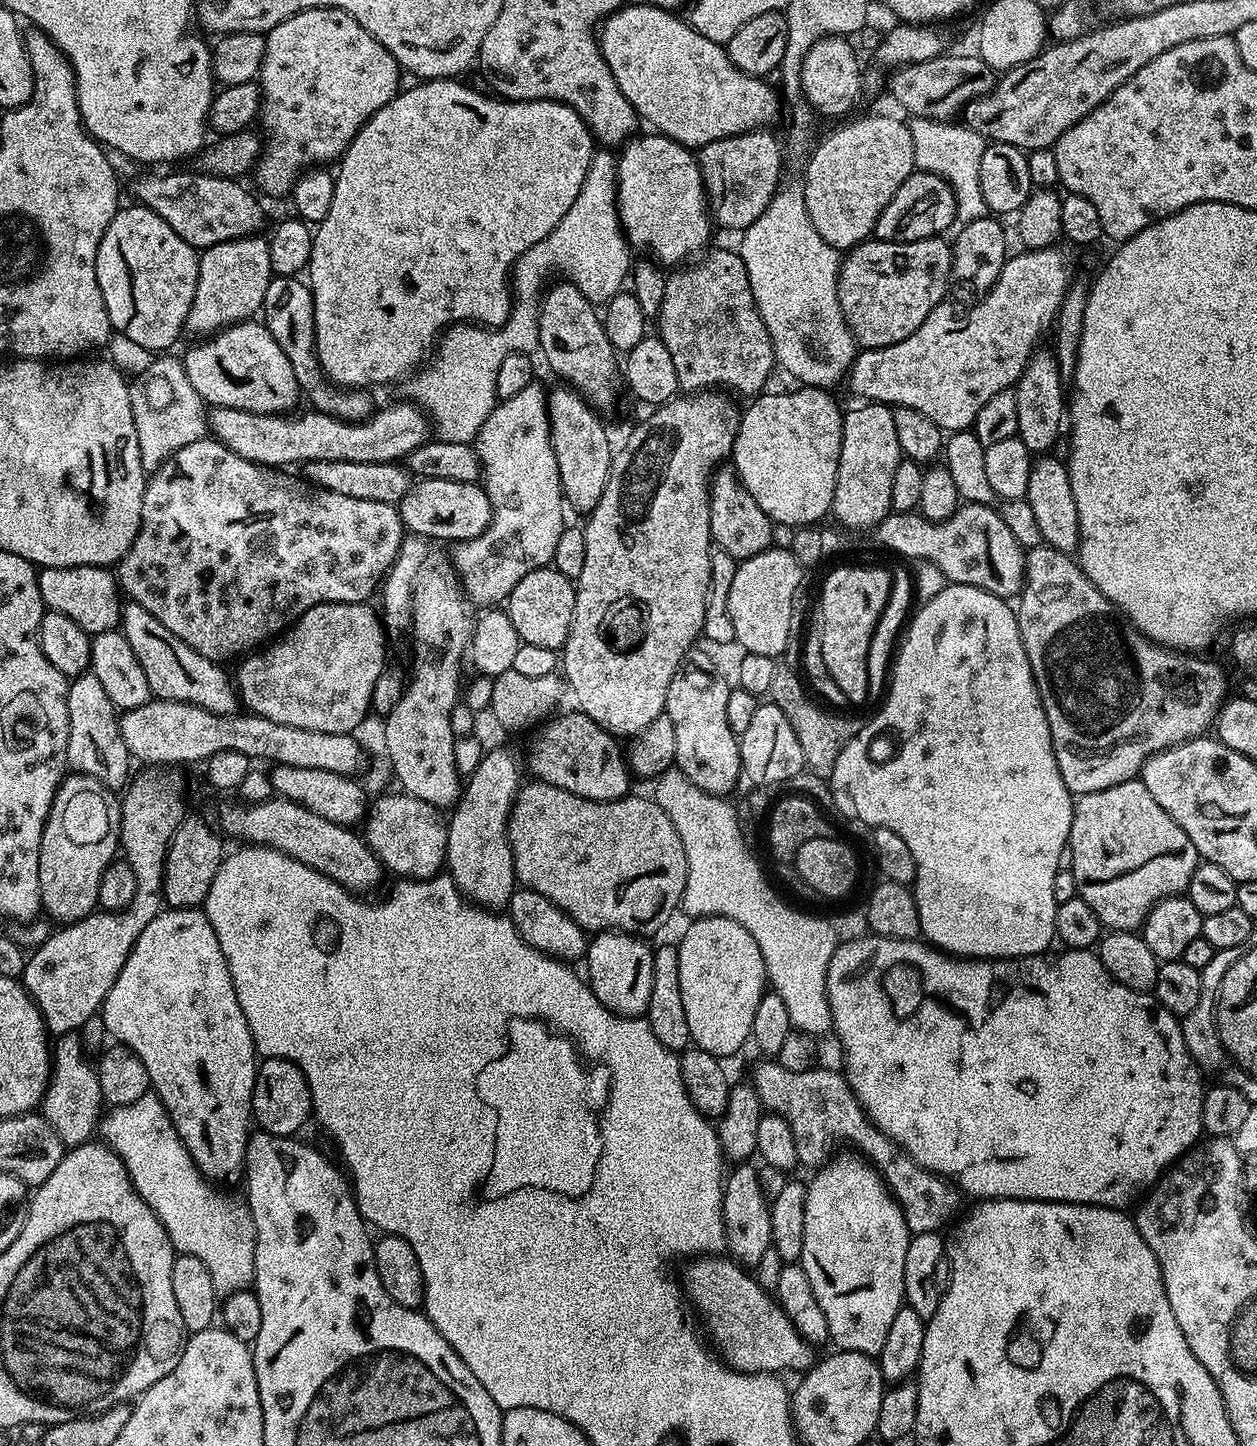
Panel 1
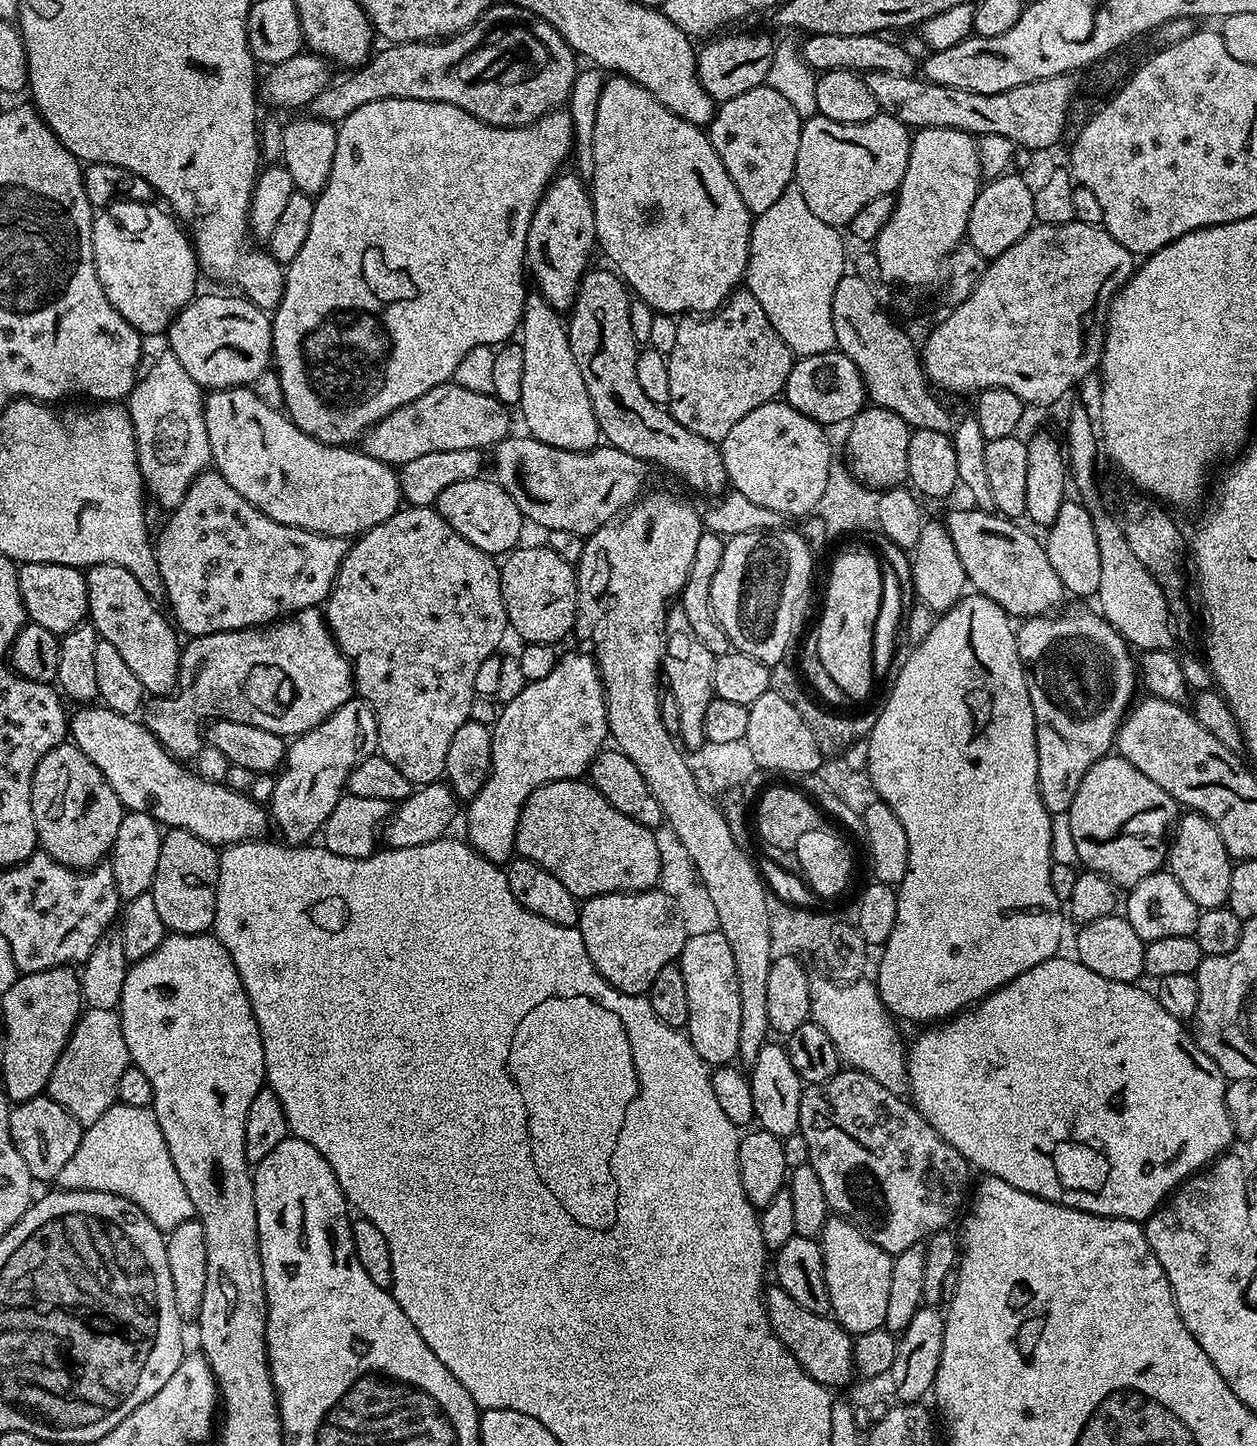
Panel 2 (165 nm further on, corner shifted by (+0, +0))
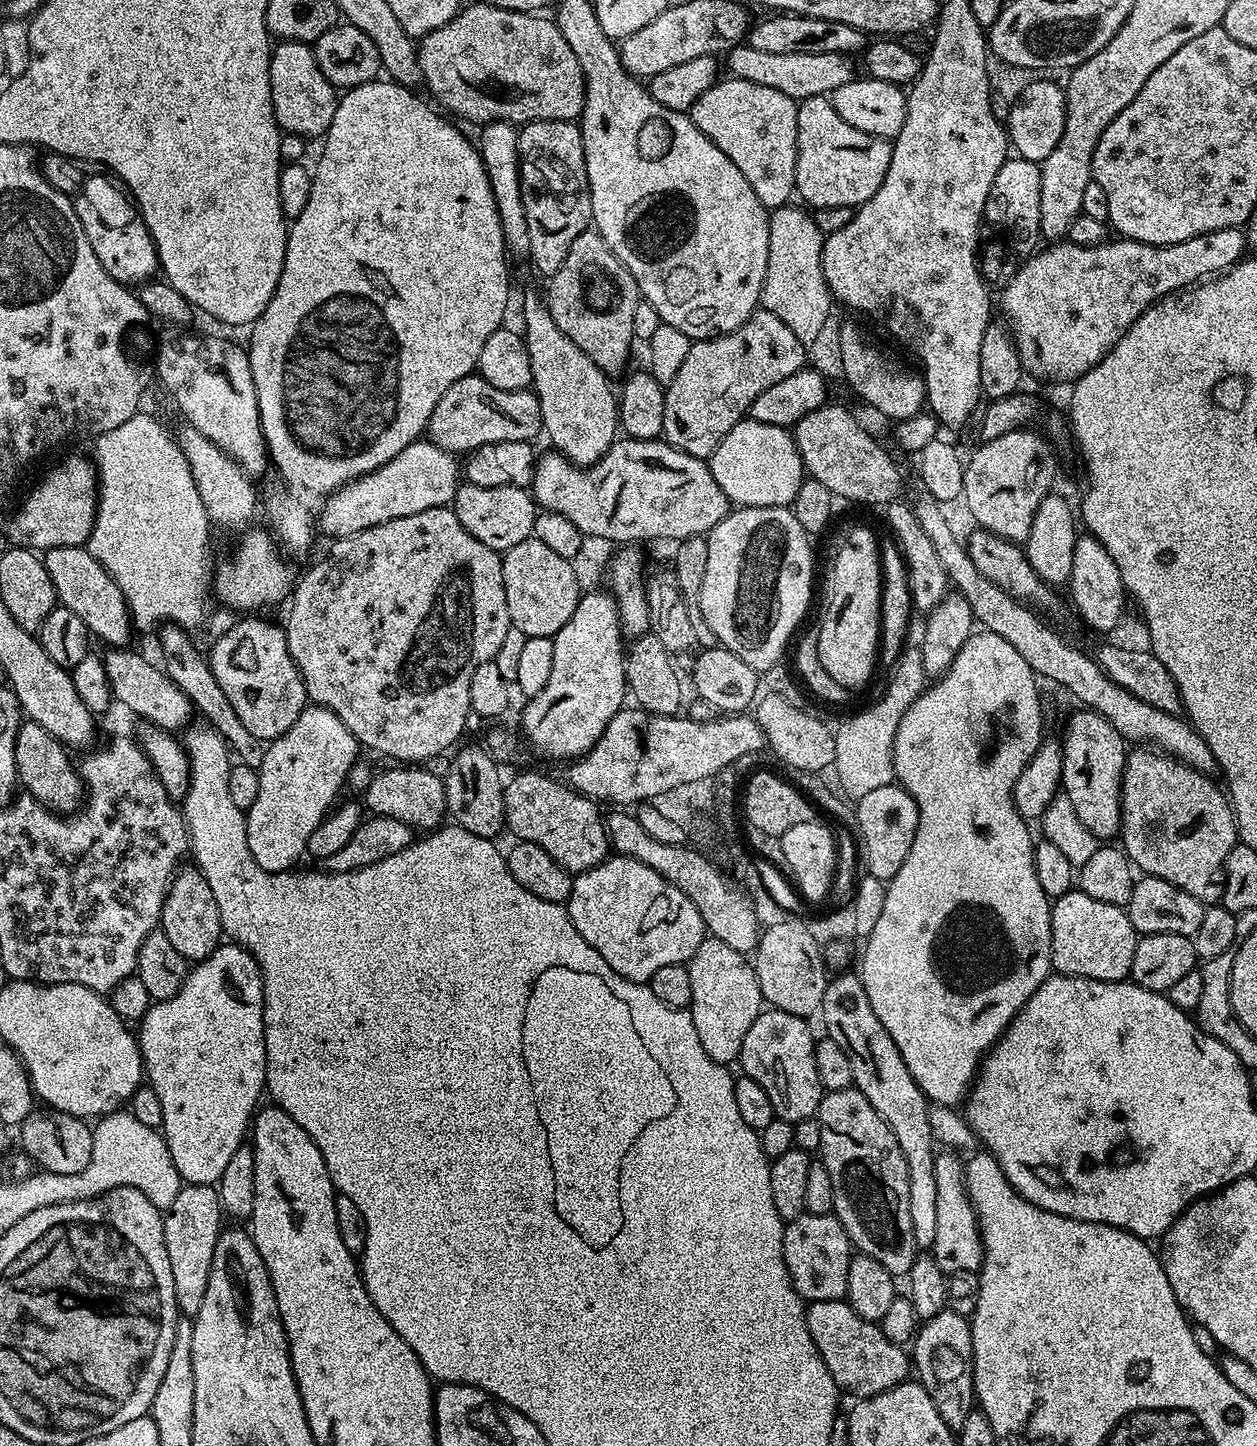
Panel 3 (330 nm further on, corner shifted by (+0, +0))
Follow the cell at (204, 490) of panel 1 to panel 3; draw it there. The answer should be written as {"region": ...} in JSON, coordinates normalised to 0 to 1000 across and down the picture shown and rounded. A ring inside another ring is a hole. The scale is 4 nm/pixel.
{"region":[[[197,367],[188,376],[182,387],[171,391],[169,399],[169,409],[181,420],[189,420],[191,425],[200,425],[203,420],[213,420],[216,418],[225,418],[232,413],[237,396],[229,391],[230,385],[224,381],[224,377],[218,373],[217,369],[200,368]]]}

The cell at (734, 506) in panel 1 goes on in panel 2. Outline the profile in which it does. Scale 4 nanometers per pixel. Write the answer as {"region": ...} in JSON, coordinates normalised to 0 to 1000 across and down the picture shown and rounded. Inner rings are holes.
{"region":[[[481,185],[476,186],[475,188],[465,188],[461,193],[458,208],[450,219],[453,242],[457,245],[457,250],[460,250],[460,256],[463,256],[463,264],[466,264],[466,272],[469,272],[469,281],[473,281],[473,289],[477,295],[478,302],[486,309],[516,322],[526,321],[530,326],[535,326],[539,331],[545,332],[555,340],[564,340],[566,344],[575,344],[580,333],[574,308],[569,304],[549,300],[546,295],[543,295],[532,286],[531,281],[517,278],[517,275],[514,275],[514,272],[508,265],[508,236],[504,234],[504,228],[501,228],[501,202],[489,187]]]}

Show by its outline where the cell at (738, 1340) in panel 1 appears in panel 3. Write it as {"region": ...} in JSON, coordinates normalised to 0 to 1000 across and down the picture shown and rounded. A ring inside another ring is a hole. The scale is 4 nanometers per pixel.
{"region":[[[674,898],[645,900],[641,905],[641,917],[665,959],[672,963],[679,963],[681,967],[698,965],[723,954],[723,936],[710,928],[699,915],[683,910]]]}

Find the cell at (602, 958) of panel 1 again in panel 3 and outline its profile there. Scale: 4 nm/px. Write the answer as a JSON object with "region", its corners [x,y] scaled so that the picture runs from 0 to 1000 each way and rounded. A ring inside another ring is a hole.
{"region":[[[484,591],[476,599],[461,604],[455,609],[450,627],[460,646],[463,646],[463,649],[466,649],[466,651],[482,663],[488,672],[507,679],[518,678],[526,668],[547,667],[562,649],[560,636],[558,632],[555,632],[552,624],[549,624],[539,613],[527,607],[527,604],[500,592]]]}

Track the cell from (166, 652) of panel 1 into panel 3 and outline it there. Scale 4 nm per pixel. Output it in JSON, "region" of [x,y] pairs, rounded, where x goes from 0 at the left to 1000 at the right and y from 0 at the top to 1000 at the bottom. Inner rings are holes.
{"region":[[[43,378],[34,382],[33,387],[40,397],[40,401],[43,402],[47,417],[50,420],[59,422],[59,425],[62,425],[62,427],[65,427],[65,430],[76,442],[77,440],[78,442],[84,443],[84,446],[86,447],[99,447],[103,445],[101,443],[104,441],[105,437],[107,438],[107,432],[100,414],[97,411],[94,402],[91,402],[88,397],[80,391],[78,386],[75,386],[75,383],[71,382],[69,378]]]}

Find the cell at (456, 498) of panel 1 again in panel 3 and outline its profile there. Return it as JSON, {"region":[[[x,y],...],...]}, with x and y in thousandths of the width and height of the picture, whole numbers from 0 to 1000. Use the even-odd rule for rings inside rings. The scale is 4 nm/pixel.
{"region":[[[369,333],[363,338],[361,353],[364,361],[380,375],[390,378],[396,382],[412,378],[412,375],[423,371],[428,349],[420,337],[409,336],[377,336]]]}

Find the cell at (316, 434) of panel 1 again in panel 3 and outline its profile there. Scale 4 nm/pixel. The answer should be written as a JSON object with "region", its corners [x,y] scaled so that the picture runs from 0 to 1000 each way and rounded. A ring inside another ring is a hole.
{"region":[[[376,259],[361,264],[361,267],[348,275],[348,281],[345,281],[345,286],[342,286],[339,302],[352,311],[372,314],[380,308],[393,306],[426,305],[426,302],[430,301],[432,295],[430,277],[426,270],[396,270],[380,259]]]}

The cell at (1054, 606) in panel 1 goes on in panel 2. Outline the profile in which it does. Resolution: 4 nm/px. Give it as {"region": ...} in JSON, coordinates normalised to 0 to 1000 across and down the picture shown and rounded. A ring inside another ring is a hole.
{"region":[[[872,422],[846,423],[815,428],[807,435],[823,488],[826,546],[835,563],[849,562],[864,533],[885,519],[888,508],[901,489],[904,473],[905,476],[905,454],[887,433]]]}

